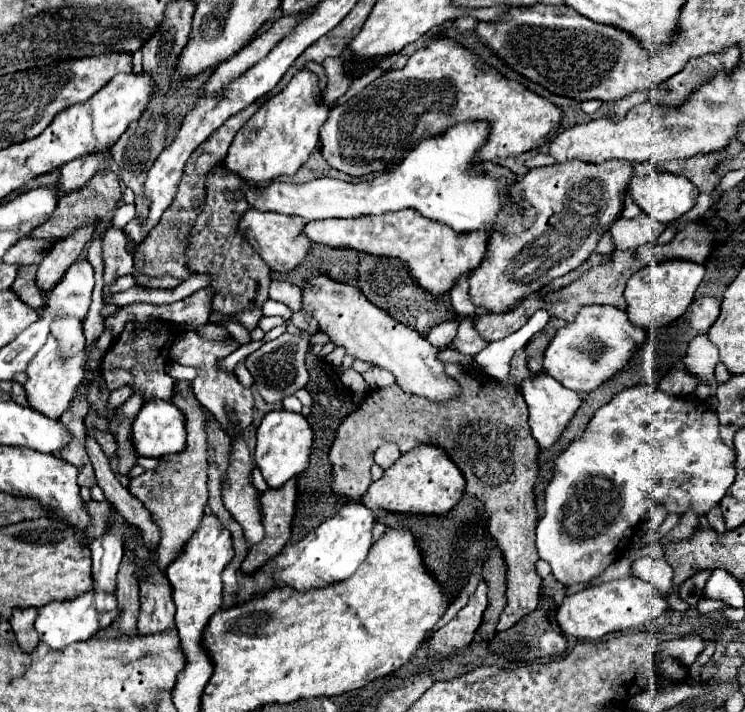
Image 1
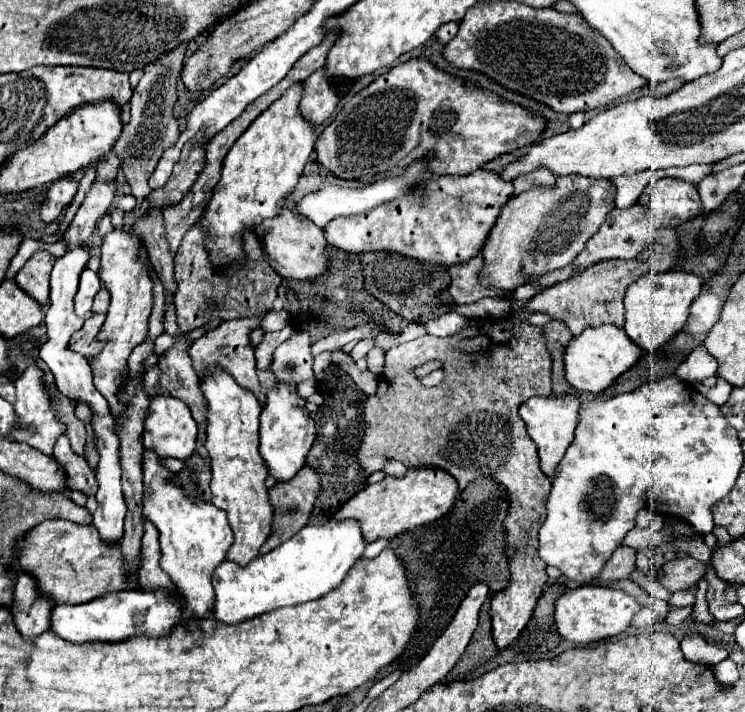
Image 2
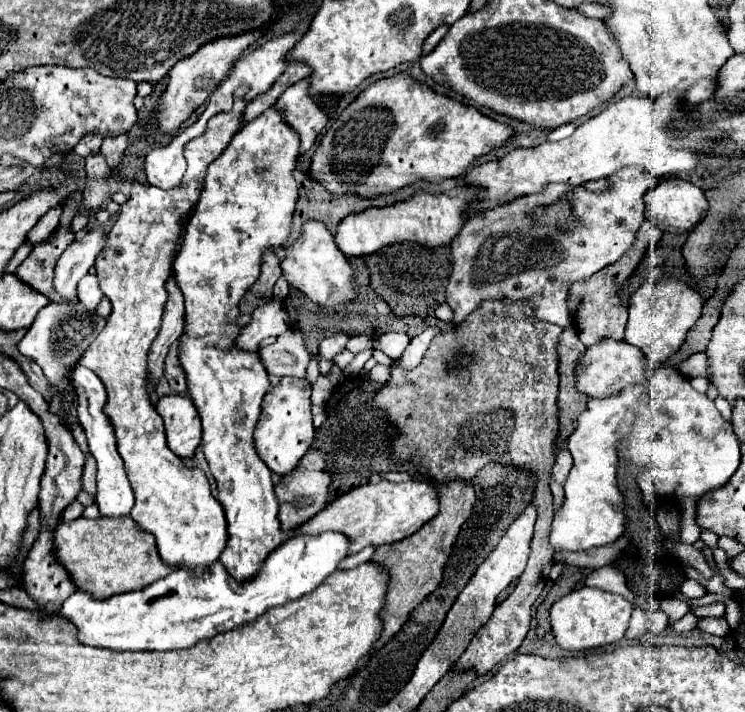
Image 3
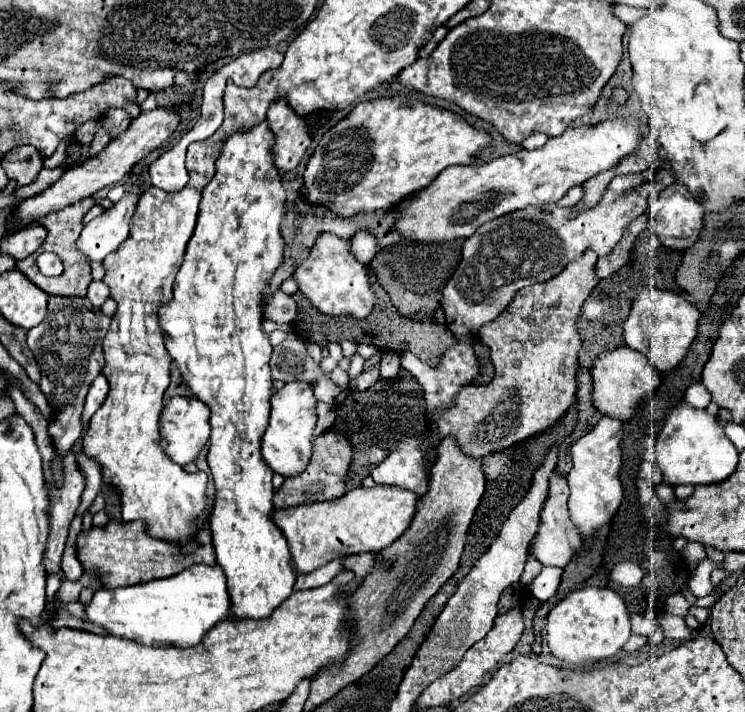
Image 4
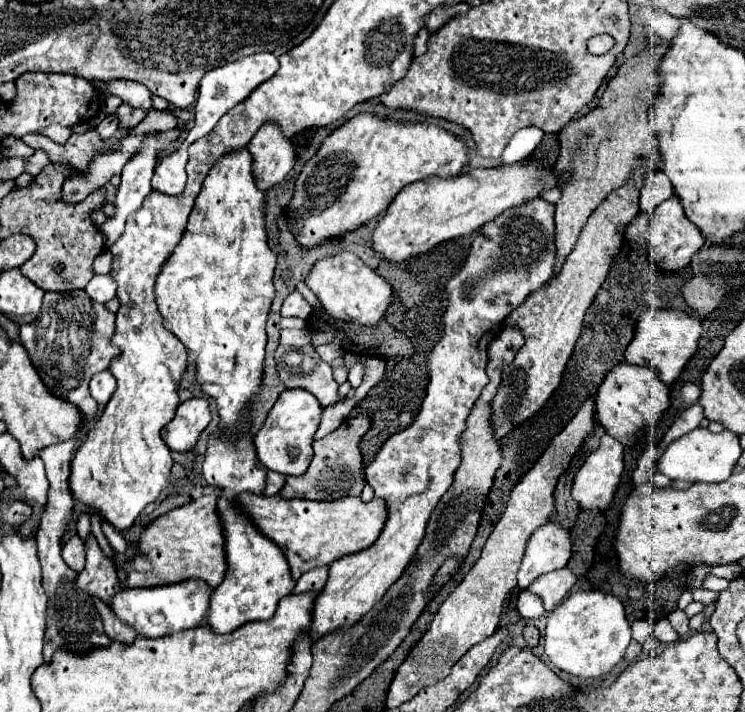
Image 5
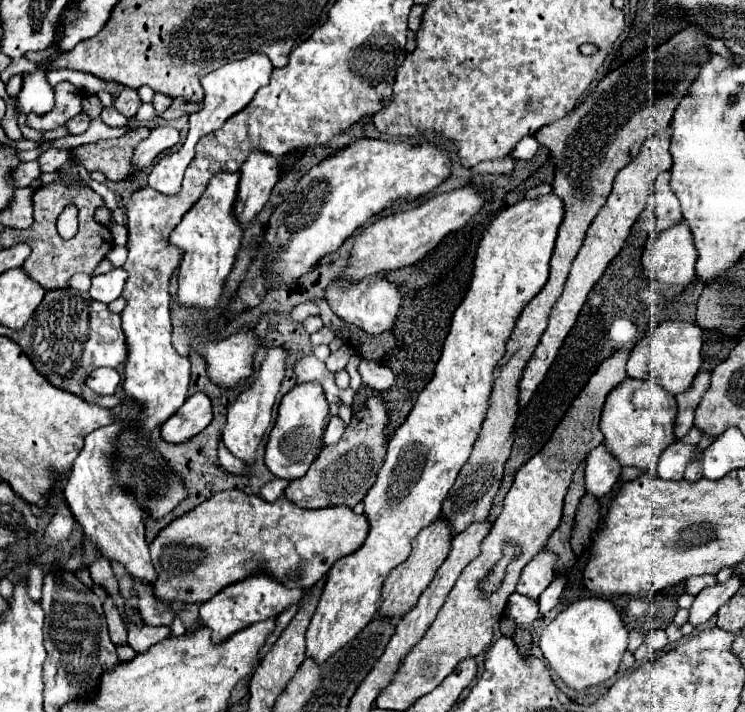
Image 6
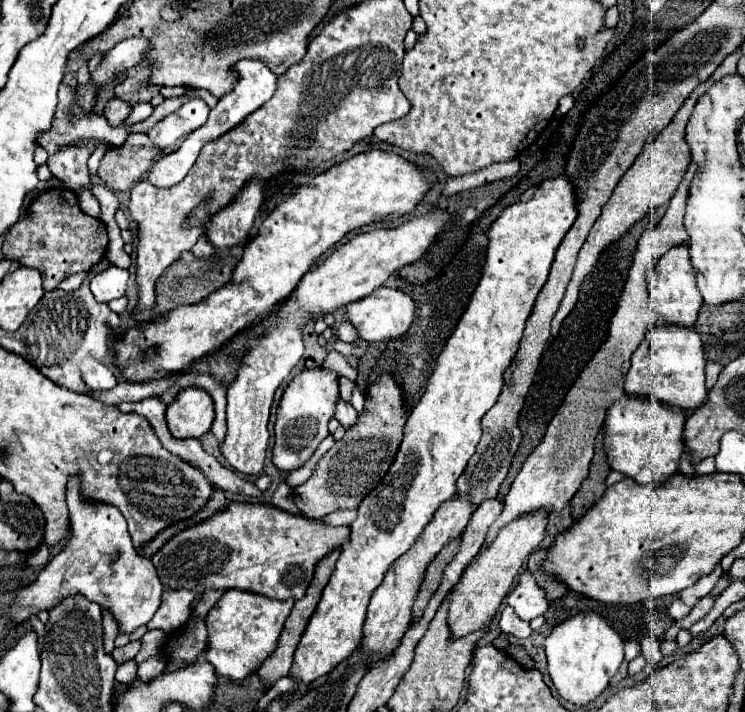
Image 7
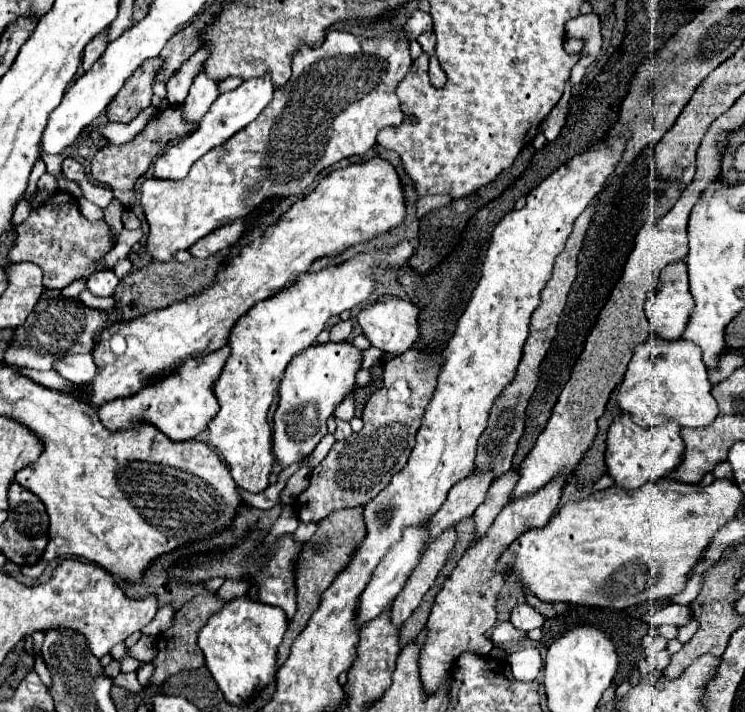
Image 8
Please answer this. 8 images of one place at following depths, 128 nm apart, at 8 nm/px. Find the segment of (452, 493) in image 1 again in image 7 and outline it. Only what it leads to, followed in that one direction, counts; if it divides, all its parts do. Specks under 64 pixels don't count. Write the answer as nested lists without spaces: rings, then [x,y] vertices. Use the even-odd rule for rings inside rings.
[[[232,502],[226,510],[218,512],[214,518],[192,526],[180,534],[176,534],[154,558],[154,566],[158,570],[158,578],[168,588],[186,588],[196,592],[206,590],[246,590],[254,594],[262,594],[266,598],[274,600],[300,600],[306,594],[306,588],[312,582],[312,574],[316,568],[316,562],[324,558],[328,552],[332,552],[338,546],[344,546],[348,540],[348,526],[326,526],[320,520],[310,520],[304,516],[292,516],[288,512],[282,512],[274,506],[262,506],[262,504],[244,504],[244,502]],[[266,568],[276,568],[280,574],[280,580],[276,586],[264,586],[262,588],[262,574]]]

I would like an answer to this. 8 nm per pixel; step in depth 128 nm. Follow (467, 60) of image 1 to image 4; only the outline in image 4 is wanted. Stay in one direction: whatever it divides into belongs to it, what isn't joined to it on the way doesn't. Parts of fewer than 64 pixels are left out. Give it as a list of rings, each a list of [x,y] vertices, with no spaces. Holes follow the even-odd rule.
[[[400,98],[360,102],[318,142],[304,170],[302,194],[308,204],[324,204],[324,208],[332,208],[336,216],[356,216],[356,212],[388,210],[402,202],[404,196],[410,196],[412,192],[428,186],[444,168],[456,164],[472,164],[478,152],[488,146],[488,142],[490,136],[486,132],[472,128],[458,114],[452,114],[448,110],[440,110],[420,102],[410,108],[402,106]]]

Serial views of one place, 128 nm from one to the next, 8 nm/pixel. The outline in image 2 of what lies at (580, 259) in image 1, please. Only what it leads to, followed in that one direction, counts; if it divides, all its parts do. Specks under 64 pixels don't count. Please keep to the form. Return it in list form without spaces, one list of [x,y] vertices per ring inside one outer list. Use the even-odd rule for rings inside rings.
[[[562,176],[556,180],[556,188],[532,188],[510,198],[486,240],[486,266],[480,282],[508,290],[544,272],[564,268],[578,256],[614,206],[612,182],[584,176]]]

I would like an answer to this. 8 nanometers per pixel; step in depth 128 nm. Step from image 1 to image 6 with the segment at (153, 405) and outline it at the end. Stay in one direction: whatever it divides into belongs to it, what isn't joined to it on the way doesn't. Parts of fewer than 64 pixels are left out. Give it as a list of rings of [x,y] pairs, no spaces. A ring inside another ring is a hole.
[[[202,392],[188,396],[184,408],[180,412],[172,414],[162,424],[162,438],[172,444],[186,442],[200,434],[208,424],[212,422],[212,404],[210,398]]]

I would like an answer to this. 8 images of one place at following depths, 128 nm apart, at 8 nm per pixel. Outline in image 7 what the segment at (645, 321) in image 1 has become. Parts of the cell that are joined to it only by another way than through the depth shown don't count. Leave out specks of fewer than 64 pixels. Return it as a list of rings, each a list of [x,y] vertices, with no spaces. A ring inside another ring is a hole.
[[[660,326],[654,328],[632,354],[632,366],[624,382],[624,392],[628,396],[644,396],[654,402],[676,406],[680,410],[696,410],[708,402],[704,366],[706,360],[702,340],[696,330]]]

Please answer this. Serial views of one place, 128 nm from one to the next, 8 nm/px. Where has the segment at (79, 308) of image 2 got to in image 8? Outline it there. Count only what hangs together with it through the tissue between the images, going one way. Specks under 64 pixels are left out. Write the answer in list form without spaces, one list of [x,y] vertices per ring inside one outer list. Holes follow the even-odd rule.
[[[100,270],[100,272],[94,272],[88,282],[86,282],[86,288],[96,294],[96,296],[112,296],[114,288],[118,286],[118,278],[114,276],[112,270]]]

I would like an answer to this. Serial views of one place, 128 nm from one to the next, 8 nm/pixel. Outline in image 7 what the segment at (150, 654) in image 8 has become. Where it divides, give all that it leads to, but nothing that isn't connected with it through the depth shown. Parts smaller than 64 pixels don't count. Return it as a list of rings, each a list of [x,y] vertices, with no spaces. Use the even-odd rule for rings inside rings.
[[[136,640],[136,642],[130,642],[130,644],[126,644],[124,648],[116,648],[114,652],[112,652],[112,658],[116,660],[116,664],[120,666],[122,662],[128,662],[128,660],[134,660],[134,656],[140,652],[141,642],[140,640]]]

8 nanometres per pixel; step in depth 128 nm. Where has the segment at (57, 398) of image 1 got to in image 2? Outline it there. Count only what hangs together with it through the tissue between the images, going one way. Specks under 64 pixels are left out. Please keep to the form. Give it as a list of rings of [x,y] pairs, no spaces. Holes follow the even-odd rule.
[[[36,364],[28,366],[24,370],[24,374],[18,380],[14,380],[14,386],[16,386],[14,412],[16,412],[18,426],[16,426],[16,432],[12,432],[12,438],[16,442],[26,442],[32,448],[40,450],[42,454],[46,454],[48,458],[52,458],[52,444],[56,444],[56,436],[62,436],[64,434],[66,426],[56,420],[56,414],[52,410],[52,400],[50,400],[48,388],[42,382],[42,370]],[[28,428],[34,428],[34,432],[30,432]]]

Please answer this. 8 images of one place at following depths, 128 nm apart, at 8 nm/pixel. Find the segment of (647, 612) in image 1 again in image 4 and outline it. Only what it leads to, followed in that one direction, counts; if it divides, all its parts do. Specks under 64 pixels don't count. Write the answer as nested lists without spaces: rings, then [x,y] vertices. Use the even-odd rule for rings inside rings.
[[[580,588],[560,600],[546,618],[546,640],[550,652],[572,664],[588,666],[616,656],[630,638],[630,616],[624,600],[610,588]]]

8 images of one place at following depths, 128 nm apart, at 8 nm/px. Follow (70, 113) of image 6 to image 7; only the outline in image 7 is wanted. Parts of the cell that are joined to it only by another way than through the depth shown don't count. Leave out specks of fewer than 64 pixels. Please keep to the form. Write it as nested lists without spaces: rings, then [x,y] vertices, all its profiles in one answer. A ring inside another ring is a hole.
[[[60,86],[60,98],[58,98],[58,110],[54,114],[54,122],[50,132],[44,132],[38,138],[38,144],[48,152],[58,152],[64,146],[76,146],[78,142],[100,138],[110,142],[112,146],[122,146],[126,142],[126,134],[120,128],[112,128],[104,116],[90,114],[88,118],[72,116],[68,106],[72,104],[72,90],[70,86]]]

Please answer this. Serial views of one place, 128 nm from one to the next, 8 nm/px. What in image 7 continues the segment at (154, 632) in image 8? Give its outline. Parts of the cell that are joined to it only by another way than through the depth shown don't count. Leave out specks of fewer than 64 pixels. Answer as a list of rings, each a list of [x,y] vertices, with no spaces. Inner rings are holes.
[[[165,589],[162,594],[160,610],[154,614],[154,618],[146,624],[148,630],[156,628],[166,634],[180,628],[190,614],[190,604],[196,598],[196,592],[186,589],[172,590]]]

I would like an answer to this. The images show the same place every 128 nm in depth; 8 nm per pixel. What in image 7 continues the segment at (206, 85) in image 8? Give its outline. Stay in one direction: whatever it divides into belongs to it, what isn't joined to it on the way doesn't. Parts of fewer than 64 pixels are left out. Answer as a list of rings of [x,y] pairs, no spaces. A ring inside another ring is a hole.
[[[190,98],[184,102],[174,114],[166,116],[162,122],[158,122],[150,132],[150,140],[158,146],[174,146],[184,134],[194,132],[208,120],[208,104],[202,98]]]

